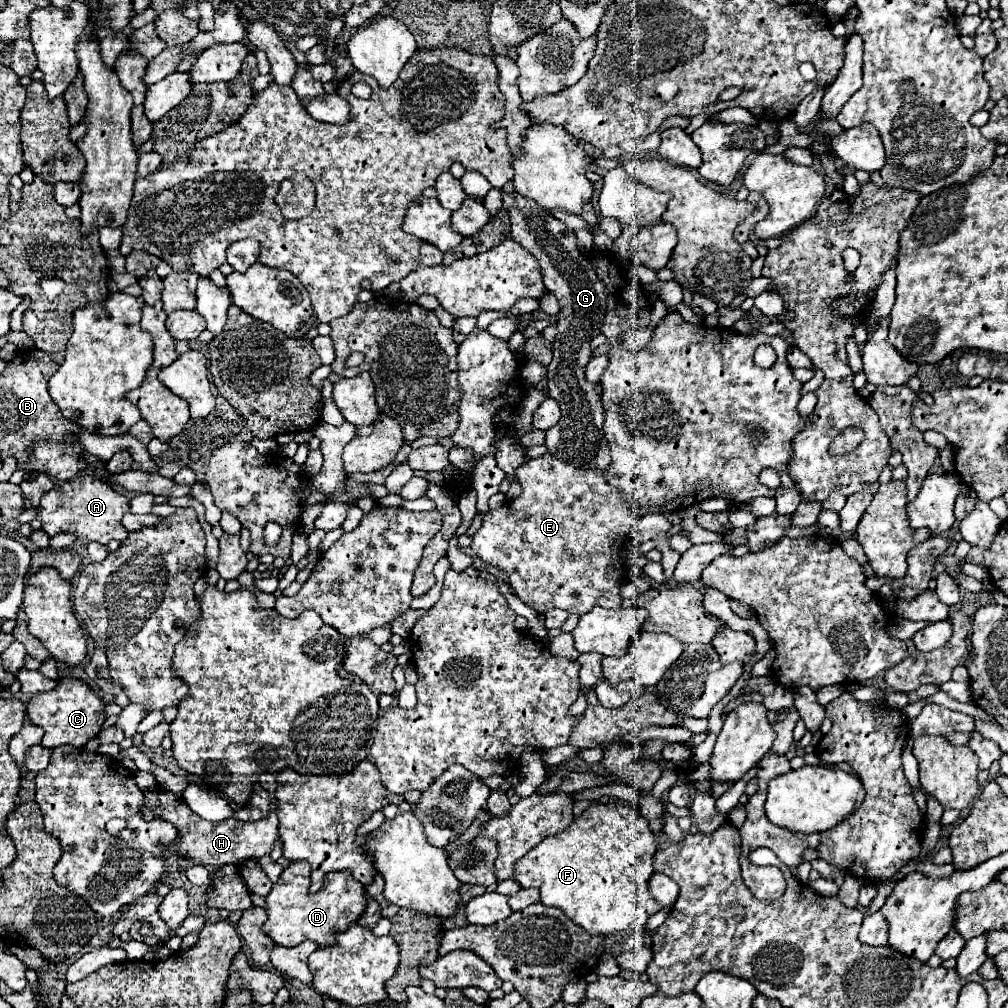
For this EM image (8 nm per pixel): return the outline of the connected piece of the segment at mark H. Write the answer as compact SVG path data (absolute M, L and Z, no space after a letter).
M146 792L144 802L144 820L152 820L154 816L160 816L172 824L176 824L180 832L180 842L176 840L172 844L174 852L180 852L180 856L190 858L196 864L212 864L214 868L222 868L224 864L234 864L240 860L250 858L262 858L272 852L274 842L278 840L278 818L276 818L276 798L270 798L270 814L266 818L260 818L258 822L238 822L234 818L222 820L222 822L208 822L194 814L178 796L172 796L168 792Z

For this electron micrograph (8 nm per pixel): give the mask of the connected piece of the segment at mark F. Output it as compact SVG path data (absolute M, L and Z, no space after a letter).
M594 802L564 832L542 840L520 858L514 880L522 888L538 888L544 906L564 910L588 934L642 930L648 918L662 910L662 904L648 892L648 880L654 874L654 850L654 834L638 806Z

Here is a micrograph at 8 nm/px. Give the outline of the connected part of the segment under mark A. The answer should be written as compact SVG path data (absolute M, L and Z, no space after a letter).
M78 476L71 481L56 484L52 490L44 492L36 518L42 522L42 530L48 536L56 536L60 532L70 532L76 536L76 542L86 546L88 542L108 544L110 540L124 542L128 538L128 530L122 526L122 516L130 512L130 500L116 492L110 484L102 482L96 476Z

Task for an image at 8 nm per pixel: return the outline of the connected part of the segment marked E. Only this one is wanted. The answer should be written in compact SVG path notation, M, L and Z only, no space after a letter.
M550 454L528 460L516 470L516 478L522 486L522 494L484 514L480 530L472 536L470 548L474 554L486 564L502 570L510 580L512 592L538 614L546 614L552 608L574 614L588 612L592 606L620 608L622 566L618 552L623 548L626 534L638 522L624 496L620 496L620 490L612 488L600 470L576 468Z

